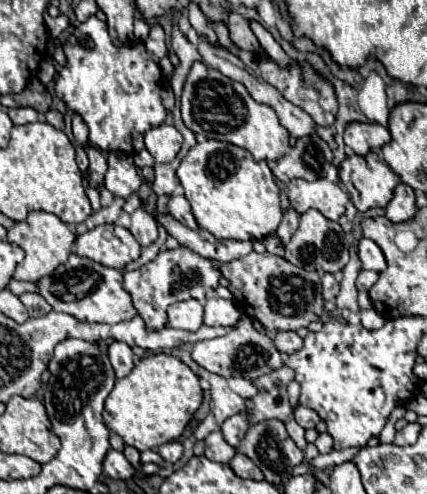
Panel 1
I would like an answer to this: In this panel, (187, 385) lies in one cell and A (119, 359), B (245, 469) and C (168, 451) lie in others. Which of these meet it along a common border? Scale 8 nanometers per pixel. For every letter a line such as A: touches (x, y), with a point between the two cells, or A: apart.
A: touches (130, 371)
B: apart
C: touches (166, 442)

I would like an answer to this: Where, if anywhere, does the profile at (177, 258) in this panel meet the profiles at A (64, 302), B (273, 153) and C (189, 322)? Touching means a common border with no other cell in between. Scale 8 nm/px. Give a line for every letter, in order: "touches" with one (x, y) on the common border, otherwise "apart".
A: touches (129, 294)
B: apart
C: touches (177, 302)

